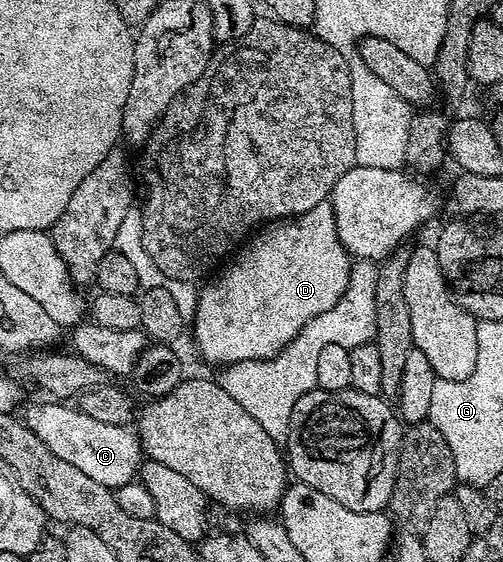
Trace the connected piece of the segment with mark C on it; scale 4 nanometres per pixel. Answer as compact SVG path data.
M39 403L32 405L22 414L22 420L58 459L66 459L78 471L83 471L89 479L102 483L102 487L118 490L124 484L137 480L142 462L146 454L140 444L139 436L131 433L128 425L114 423L98 423L98 419L90 419L79 407L68 403Z

